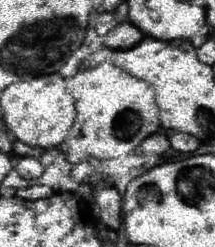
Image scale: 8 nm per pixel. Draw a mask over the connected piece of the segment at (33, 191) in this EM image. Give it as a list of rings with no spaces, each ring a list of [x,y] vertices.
[[[29,185],[29,187],[23,187],[17,191],[17,197],[19,199],[27,199],[27,201],[37,201],[41,197],[49,197],[53,193],[51,187],[47,185]]]

